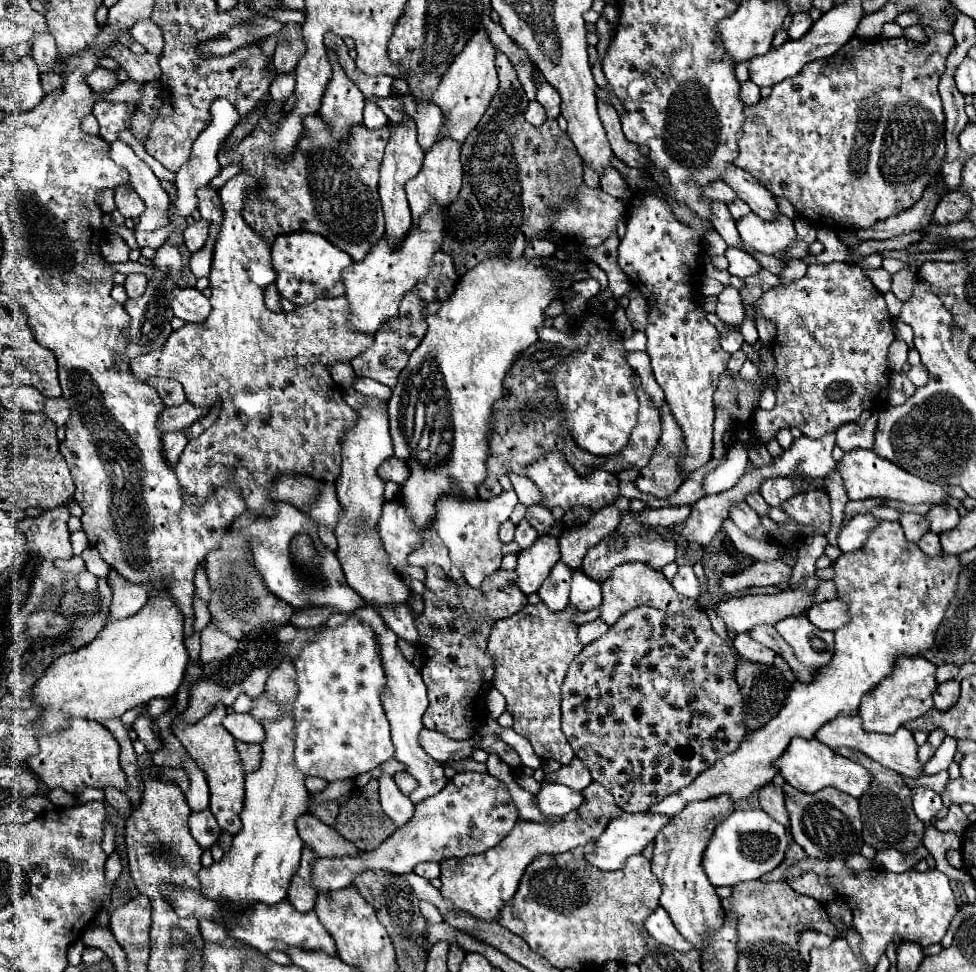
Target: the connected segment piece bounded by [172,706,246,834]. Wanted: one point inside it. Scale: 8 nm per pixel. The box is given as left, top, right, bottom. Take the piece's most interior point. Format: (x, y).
(212, 747)

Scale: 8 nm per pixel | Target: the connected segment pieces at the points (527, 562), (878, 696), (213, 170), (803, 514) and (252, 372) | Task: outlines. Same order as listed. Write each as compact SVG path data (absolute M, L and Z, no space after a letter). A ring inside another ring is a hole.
M540 536L528 550L518 552L518 586L528 596L538 592L540 584L548 578L552 566L560 560L560 548L556 536Z
M924 656L916 658L900 658L900 666L896 666L896 674L892 678L886 678L874 694L864 698L860 704L858 716L862 718L862 728L866 732L882 732L882 734L894 734L902 724L916 720L924 716L928 710L932 710L932 692L936 690L936 678L934 678L936 666L926 660Z
M216 98L210 106L210 124L200 132L200 136L196 138L194 146L192 146L192 154L190 160L176 172L176 186L178 186L178 196L174 200L174 208L172 212L178 212L182 216L188 216L194 212L196 208L196 186L206 186L214 176L220 174L220 164L216 160L220 144L226 140L226 136L236 128L236 124L240 122L240 114L236 110L236 106L226 100L226 98Z
M810 486L808 490L804 490L804 494L798 494L796 498L784 502L782 510L794 524L798 522L816 526L820 534L826 534L830 528L830 500L824 490Z
M242 170L218 190L224 218L214 244L210 272L212 314L208 320L202 328L200 324L186 323L180 330L174 330L162 350L158 348L156 352L136 356L130 360L130 368L134 376L144 382L152 376L178 380L184 386L186 398L196 406L220 406L216 422L198 438L188 442L176 464L176 474L186 494L186 502L202 504L216 488L232 480L240 486L248 510L268 514L268 510L272 510L272 506L268 506L268 482L276 478L276 474L296 470L298 474L308 474L312 478L336 480L336 474L340 472L340 438L344 436L344 430L356 422L356 412L338 398L338 388L328 372L328 364L356 358L372 346L372 336L348 330L348 302L342 296L314 300L312 304L296 306L294 312L274 313L266 308L264 290L277 277L272 268L270 244L242 218L244 200L258 188L260 180L250 170ZM212 468L226 468L226 474L216 474L212 478Z

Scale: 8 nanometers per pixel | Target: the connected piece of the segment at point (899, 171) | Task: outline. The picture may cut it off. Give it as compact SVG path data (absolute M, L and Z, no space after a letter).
M926 30L928 42L916 46L912 40L906 38L890 38L890 40L874 40L874 42L862 42L860 38L852 38L842 54L834 54L828 62L816 60L806 64L796 76L782 80L772 88L772 94L768 98L762 98L756 106L746 106L746 122L744 122L744 136L740 138L740 156L736 158L736 166L750 172L756 180L764 182L768 190L772 190L774 196L784 196L792 202L796 212L815 224L825 224L831 227L840 226L846 230L852 228L870 228L872 224L886 220L890 216L896 216L908 208L912 208L920 198L922 192L928 186L930 176L936 172L938 162L944 158L944 112L942 102L938 96L938 80L944 72L944 60L950 54L950 50L956 46L954 36L948 34L936 34L934 30Z

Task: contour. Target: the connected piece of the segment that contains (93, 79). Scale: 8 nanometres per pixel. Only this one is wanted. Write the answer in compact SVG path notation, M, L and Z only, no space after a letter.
M96 68L94 72L86 74L86 80L88 80L88 86L94 92L108 92L108 90L112 90L118 84L116 72L106 70L106 68Z

